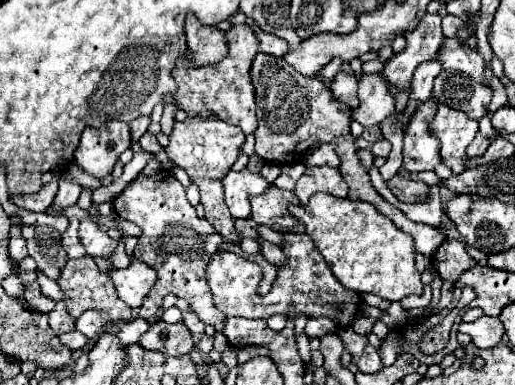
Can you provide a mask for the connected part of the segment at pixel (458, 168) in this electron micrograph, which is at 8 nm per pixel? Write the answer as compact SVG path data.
M437 102L437 112L429 122L429 132L441 140L441 158L453 172L463 172L465 148L479 132L479 124L463 110L455 110Z

